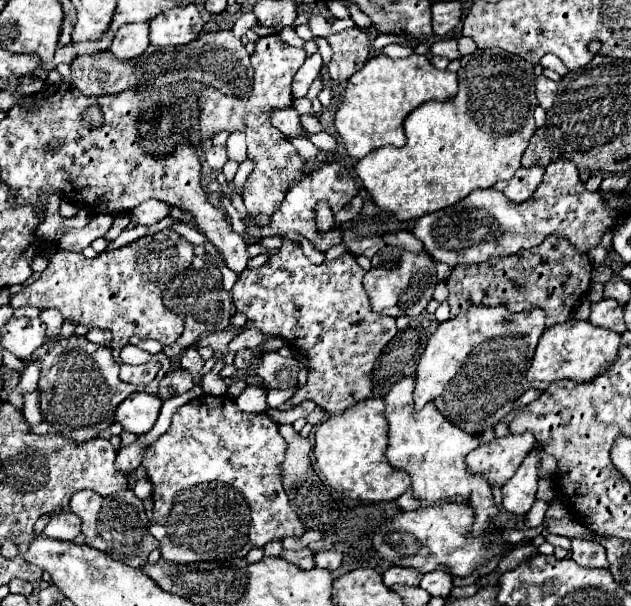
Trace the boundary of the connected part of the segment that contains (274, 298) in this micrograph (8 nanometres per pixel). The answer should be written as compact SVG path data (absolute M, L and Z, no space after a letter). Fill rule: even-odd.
M286 242L282 250L278 254L272 254L262 268L242 272L236 286L232 288L236 310L248 316L248 324L244 328L260 328L264 334L284 338L290 346L310 358L308 382L290 398L292 406L298 406L304 400L312 400L328 414L340 414L352 404L372 396L374 364L398 330L394 318L380 316L370 310L370 300L364 292L362 278L364 270L358 266L352 254L344 254L336 260L326 260L324 264L316 266L302 254L300 246L296 246L294 242Z

